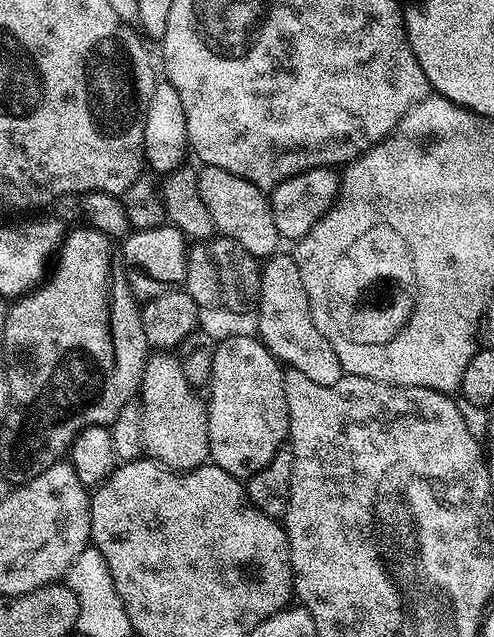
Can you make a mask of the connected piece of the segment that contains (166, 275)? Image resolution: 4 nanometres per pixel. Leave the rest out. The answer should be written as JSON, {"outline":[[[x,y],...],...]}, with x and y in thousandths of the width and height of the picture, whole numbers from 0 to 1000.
{"outline":[[[346,352],[322,358],[269,361],[241,386],[241,405],[251,416],[253,436],[261,443],[263,455],[279,469],[300,471],[372,444],[379,433],[383,388],[385,381],[374,366]]]}

